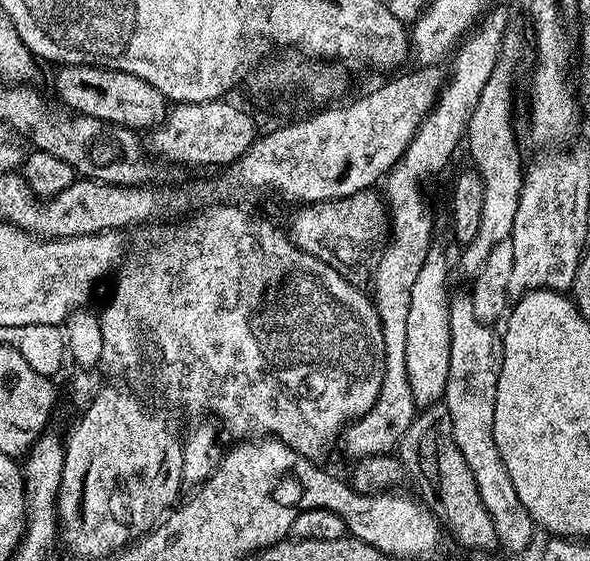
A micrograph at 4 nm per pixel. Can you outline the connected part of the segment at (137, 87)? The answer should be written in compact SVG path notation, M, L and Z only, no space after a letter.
M61 64L56 67L53 74L53 90L58 94L62 107L68 108L74 115L86 114L92 118L98 118L104 122L114 122L120 126L125 126L129 130L138 132L148 132L161 123L167 113L167 99L159 88L147 84L139 76L131 76L122 70L112 70L106 66L69 66Z

